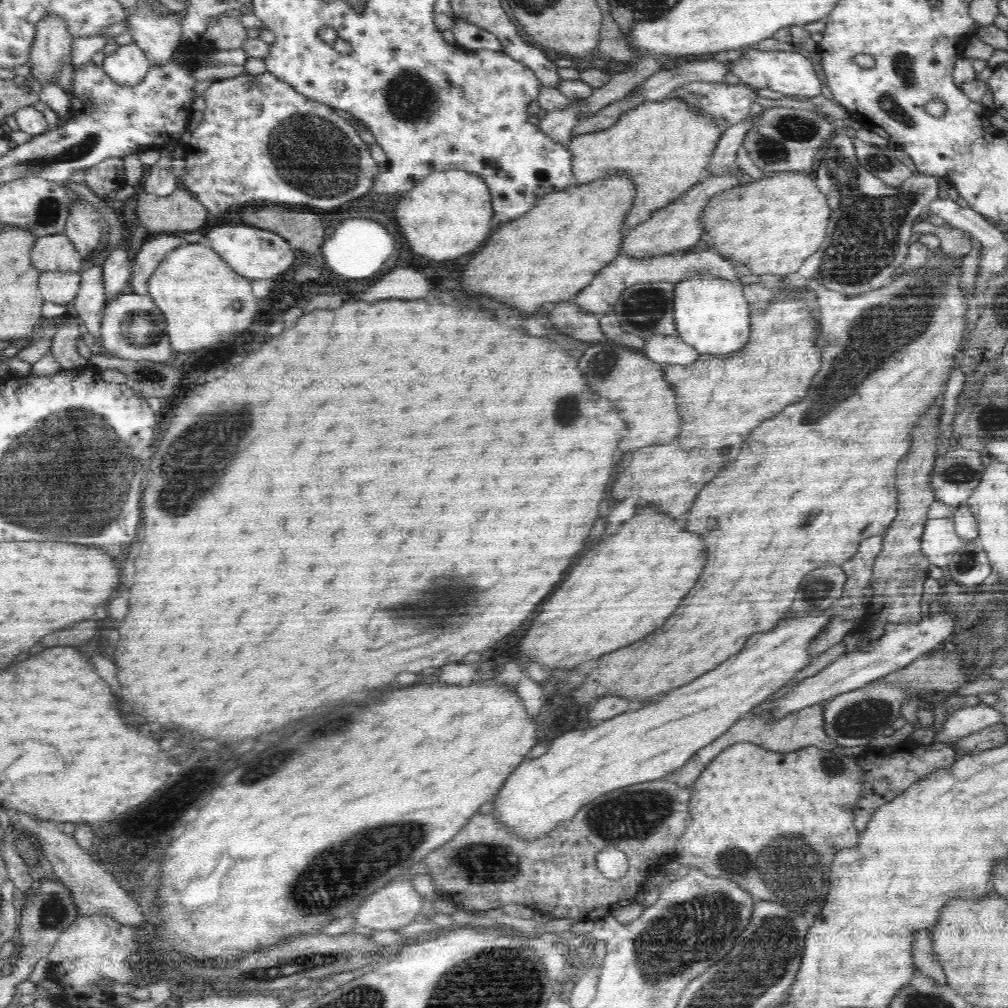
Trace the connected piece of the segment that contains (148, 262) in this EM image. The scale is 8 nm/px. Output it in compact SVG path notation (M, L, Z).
M160 233L144 240L134 260L128 292L148 295L148 279L168 252L184 245L186 240L182 236L184 235Z

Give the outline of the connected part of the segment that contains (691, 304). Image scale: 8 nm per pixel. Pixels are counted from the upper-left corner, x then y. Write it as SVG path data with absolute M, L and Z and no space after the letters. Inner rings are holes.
M711 274L690 276L675 283L673 315L678 336L700 354L738 353L750 338L750 306L744 302L742 286Z

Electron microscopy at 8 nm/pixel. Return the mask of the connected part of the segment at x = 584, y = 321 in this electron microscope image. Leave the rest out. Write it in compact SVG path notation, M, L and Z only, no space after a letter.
M566 301L564 304L554 304L554 310L550 310L552 324L554 328L570 334L576 340L592 342L609 342L609 338L602 332L598 317L590 312L580 310L574 302Z

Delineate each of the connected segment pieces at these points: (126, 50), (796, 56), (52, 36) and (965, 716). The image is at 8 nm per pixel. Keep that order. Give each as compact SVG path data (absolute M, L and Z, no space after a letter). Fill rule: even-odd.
M134 42L120 45L117 51L103 60L102 67L116 83L134 86L144 78L151 64L144 51Z
M752 46L733 62L731 71L738 76L742 83L753 88L770 88L788 97L808 99L820 94L820 78L814 70L814 63L801 53L790 50L762 51L752 49Z
M50 13L36 25L34 42L30 51L32 70L30 73L40 84L49 83L64 69L63 62L70 57L72 37L66 21Z
M984 703L959 708L948 715L942 729L937 732L934 742L950 744L960 737L968 736L987 726L1000 723L1002 717L1001 712Z

